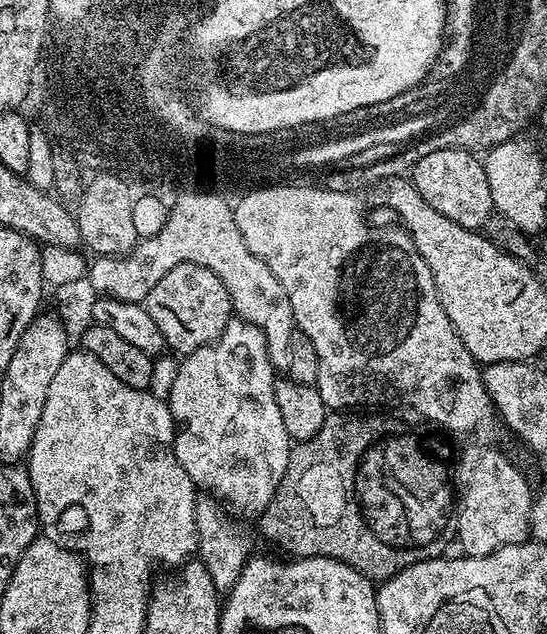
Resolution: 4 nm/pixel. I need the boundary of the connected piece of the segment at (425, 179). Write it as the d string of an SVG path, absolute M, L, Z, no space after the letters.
M440 149L424 155L409 170L409 180L420 191L424 203L428 207L436 207L440 215L448 215L456 223L460 223L466 229L481 230L486 216L492 213L492 191L488 187L485 168L474 162L473 156L457 149Z

